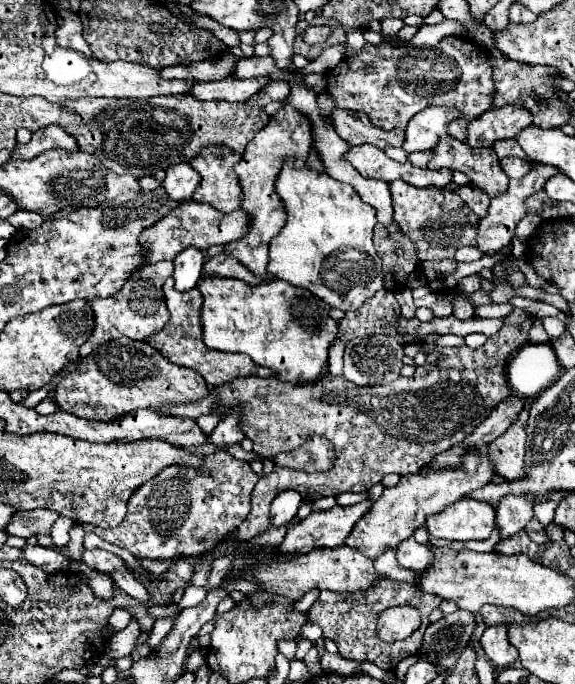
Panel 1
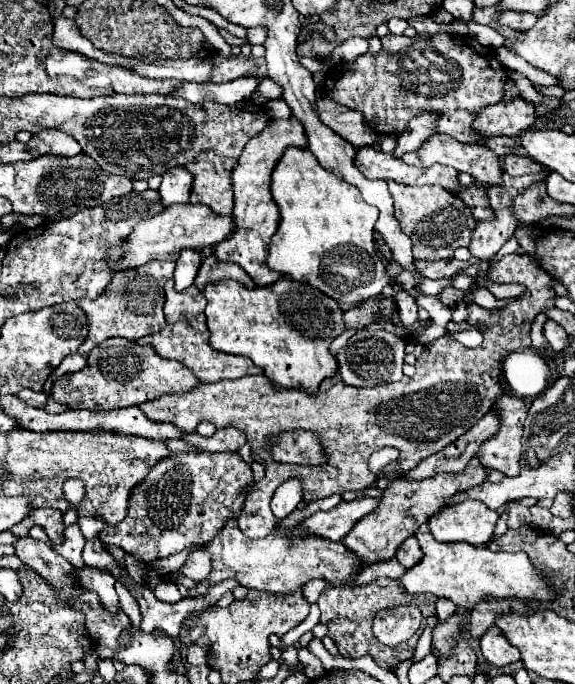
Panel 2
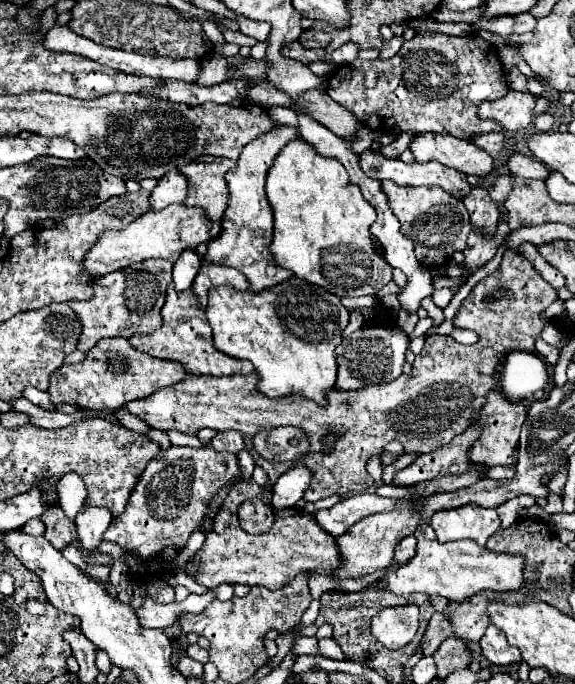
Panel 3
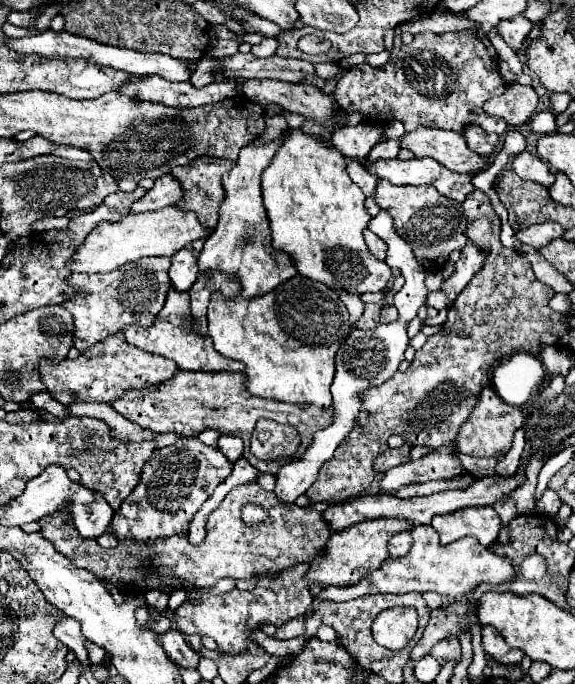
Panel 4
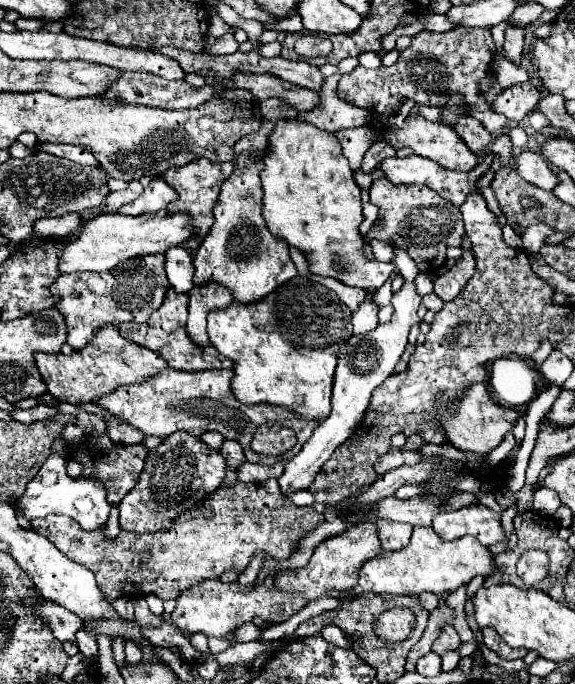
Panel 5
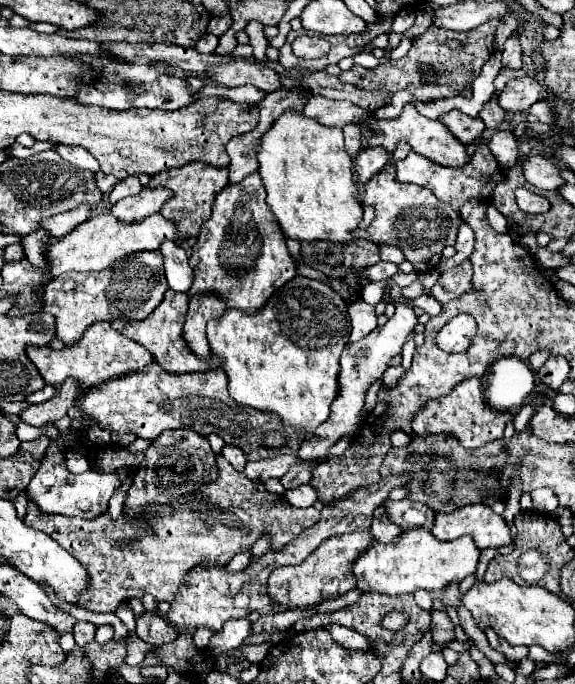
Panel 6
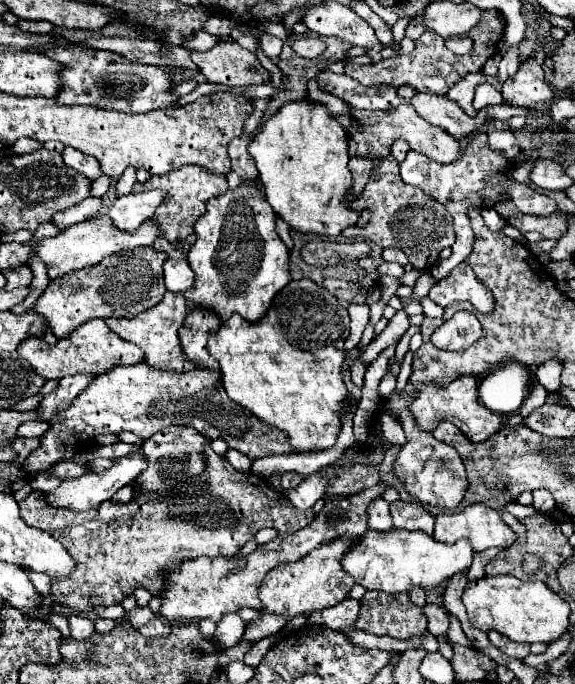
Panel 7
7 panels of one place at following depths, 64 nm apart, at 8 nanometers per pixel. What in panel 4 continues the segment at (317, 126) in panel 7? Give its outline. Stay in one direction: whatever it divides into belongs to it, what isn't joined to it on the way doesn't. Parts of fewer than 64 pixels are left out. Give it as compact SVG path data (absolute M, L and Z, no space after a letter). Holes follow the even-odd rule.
M288 128L286 136L274 154L270 166L262 172L262 198L270 220L272 244L276 250L290 254L296 270L312 280L318 280L330 288L342 288L354 294L378 292L392 278L392 270L386 262L380 262L366 246L362 230L368 226L370 216L364 208L362 190L350 180L346 170L346 158L342 152L316 134L306 134L302 128Z

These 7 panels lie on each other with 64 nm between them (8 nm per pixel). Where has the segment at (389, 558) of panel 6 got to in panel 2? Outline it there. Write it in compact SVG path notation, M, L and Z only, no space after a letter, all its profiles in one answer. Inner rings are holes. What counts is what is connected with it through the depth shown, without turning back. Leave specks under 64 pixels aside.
M428 524L416 530L420 538L422 558L418 564L408 568L400 578L398 586L406 594L434 594L452 600L460 610L468 610L478 604L484 596L508 598L516 596L522 600L552 600L556 592L550 592L544 576L532 566L526 552L492 552L488 548L478 548L468 542L448 542L442 544L434 540Z

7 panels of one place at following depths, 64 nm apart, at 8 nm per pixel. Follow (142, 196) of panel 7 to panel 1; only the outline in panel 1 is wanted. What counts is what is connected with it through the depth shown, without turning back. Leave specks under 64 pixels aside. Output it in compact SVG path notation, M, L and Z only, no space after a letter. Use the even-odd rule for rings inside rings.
M176 164L166 170L166 178L162 182L162 188L166 190L170 200L184 202L192 198L192 192L196 190L196 184L200 182L198 172L190 164Z

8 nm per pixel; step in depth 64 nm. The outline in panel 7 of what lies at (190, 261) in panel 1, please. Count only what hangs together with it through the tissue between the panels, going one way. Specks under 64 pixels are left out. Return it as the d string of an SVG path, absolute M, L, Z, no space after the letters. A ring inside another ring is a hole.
M158 238L152 244L154 250L164 250L168 254L168 260L164 262L164 284L170 292L184 292L192 286L194 282L194 272L186 262L186 256L180 250L174 250L174 246L164 240Z

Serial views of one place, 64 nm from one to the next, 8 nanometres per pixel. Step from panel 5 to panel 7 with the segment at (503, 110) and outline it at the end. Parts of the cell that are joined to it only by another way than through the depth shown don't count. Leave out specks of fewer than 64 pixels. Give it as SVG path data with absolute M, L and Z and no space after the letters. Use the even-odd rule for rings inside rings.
M538 50L534 56L526 58L520 64L520 70L516 72L516 76L512 76L512 80L504 82L502 96L508 104L526 108L536 102L552 102L556 92L542 74L546 58L548 58L548 54Z

